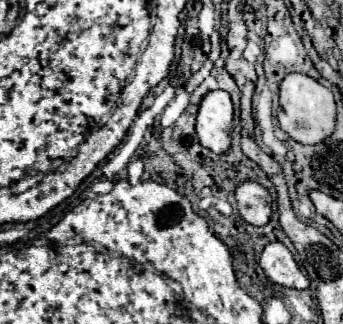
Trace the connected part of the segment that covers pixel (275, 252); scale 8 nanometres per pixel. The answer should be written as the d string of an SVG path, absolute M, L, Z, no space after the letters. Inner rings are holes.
M270 242L262 254L260 254L260 268L268 276L270 282L284 286L284 288L296 288L296 290L308 290L310 282L300 272L292 252L282 242Z

